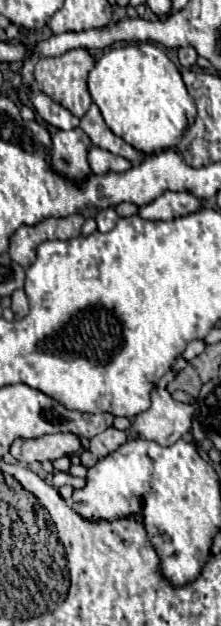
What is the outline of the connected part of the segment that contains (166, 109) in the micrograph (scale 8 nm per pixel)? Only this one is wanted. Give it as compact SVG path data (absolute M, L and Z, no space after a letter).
M150 42L106 50L88 74L88 90L108 128L144 154L174 148L188 124L186 112L197 112L178 68L170 62L162 48Z

